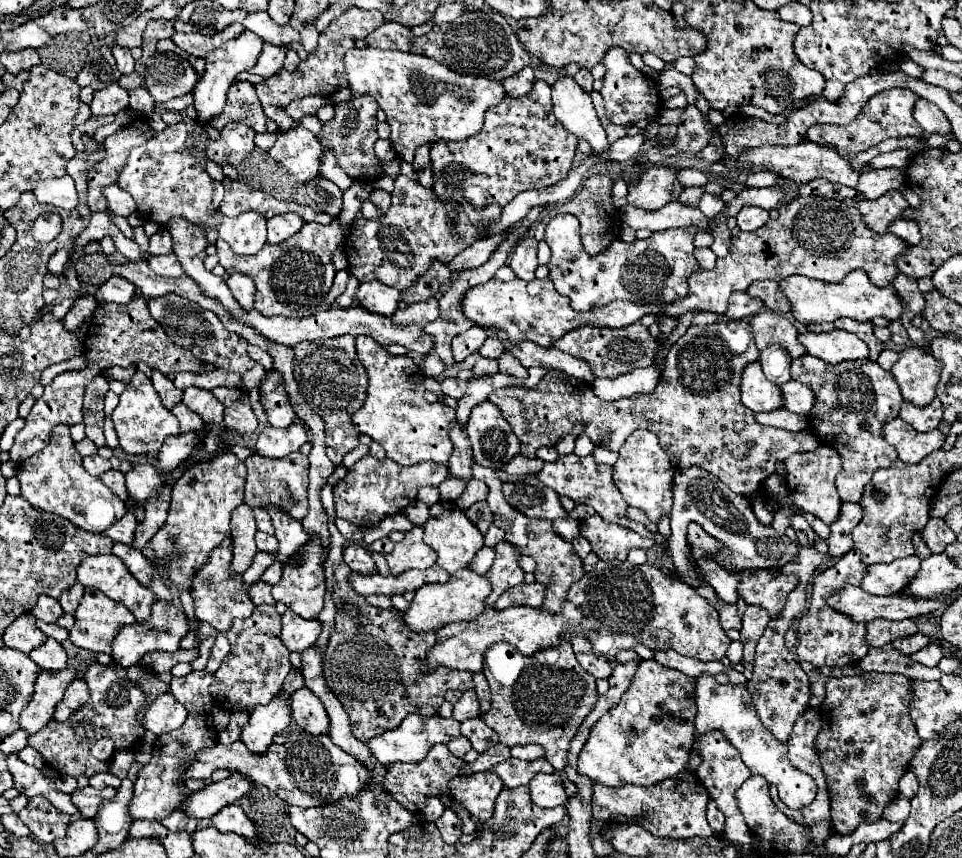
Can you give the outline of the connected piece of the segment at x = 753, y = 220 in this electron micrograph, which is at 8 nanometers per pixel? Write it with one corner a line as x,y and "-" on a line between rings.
743,207
743,211
737,213
737,227
741,231
755,231
763,227
769,221
769,213
761,207

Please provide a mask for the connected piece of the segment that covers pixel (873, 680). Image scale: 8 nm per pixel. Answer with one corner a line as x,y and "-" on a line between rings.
863,673
857,677
829,677
827,695
819,707
823,727
815,749
821,757
831,793
831,823
841,835
849,835
861,823
881,819
887,803
899,793
897,781
909,771
909,761
921,739
907,715
911,685
903,675

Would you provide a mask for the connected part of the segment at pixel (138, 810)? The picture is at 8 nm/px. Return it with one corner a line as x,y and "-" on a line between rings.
191,671
185,677
171,679
169,683
171,693
187,709
187,721
179,729
169,731
155,741
153,757
139,771
139,779
133,787
133,799
129,805
131,819
147,819
147,821
165,819
171,811
179,809
183,799
187,797
183,787
183,771
191,765
191,759
195,759
195,751
213,747
217,743
217,733
213,725
213,699
209,695
211,681
213,681
213,673
207,671

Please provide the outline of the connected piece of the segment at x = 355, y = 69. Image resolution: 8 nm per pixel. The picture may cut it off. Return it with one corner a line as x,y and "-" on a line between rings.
363,47
347,51
345,67
353,95
371,95
377,101
377,105
387,113
387,123
391,125
391,143
403,161
411,161
415,157
415,149
423,143
435,143
439,139
461,141
479,133
483,127
485,111
499,105
501,99
505,97
505,89
499,81
459,75
435,59
415,53

